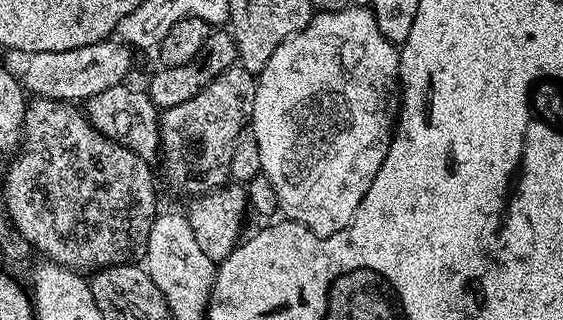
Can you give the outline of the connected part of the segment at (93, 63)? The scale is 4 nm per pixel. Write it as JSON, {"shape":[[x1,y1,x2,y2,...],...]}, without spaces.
{"shape":[[111,38,74,49,34,51,25,58,28,60,24,63,24,72,19,72,18,78,29,96,75,104,105,89,121,86,132,67,132,55,133,48]]}

